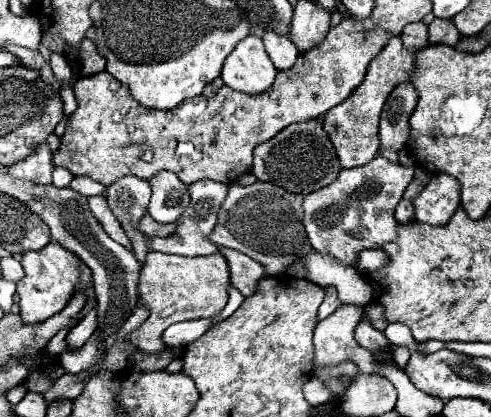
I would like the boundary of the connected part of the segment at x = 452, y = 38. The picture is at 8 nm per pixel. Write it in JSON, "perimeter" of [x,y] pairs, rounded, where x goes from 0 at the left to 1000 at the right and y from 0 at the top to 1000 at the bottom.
{"perimeter":[[[884,43],[880,58],[872,62],[872,106],[908,106],[925,110],[937,91],[937,77],[921,58],[921,48],[900,48]]]}

